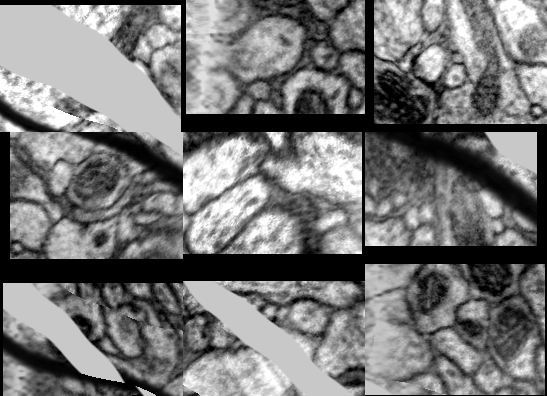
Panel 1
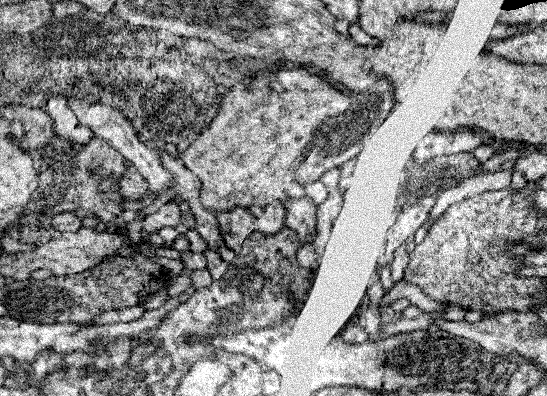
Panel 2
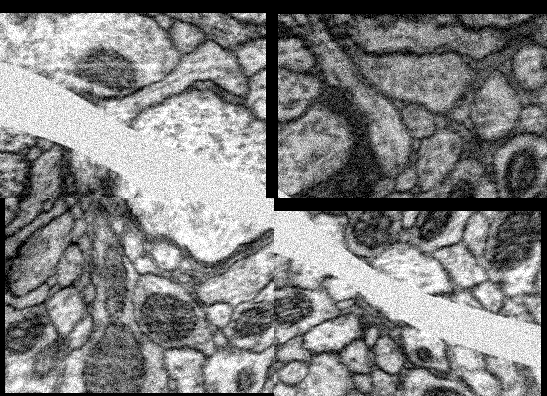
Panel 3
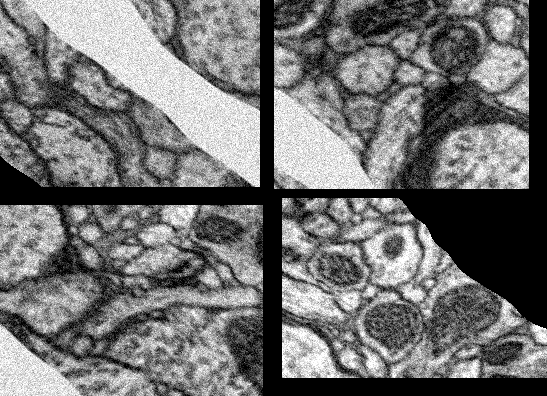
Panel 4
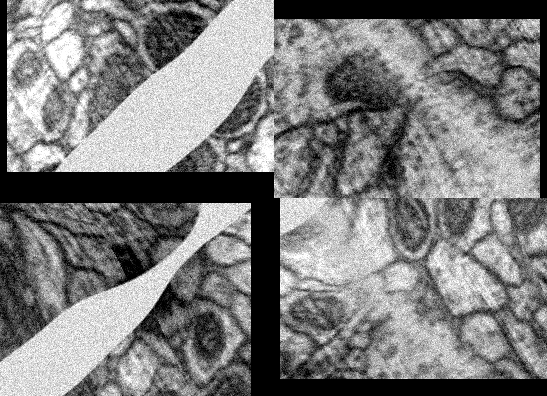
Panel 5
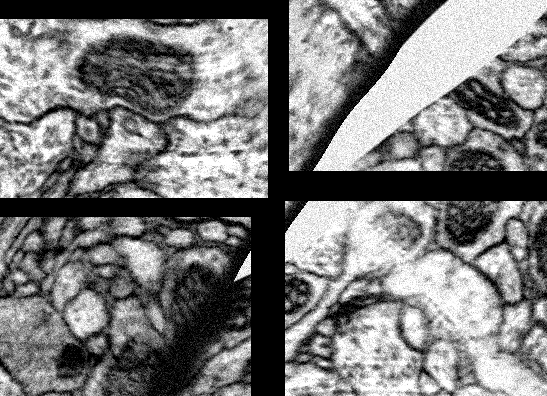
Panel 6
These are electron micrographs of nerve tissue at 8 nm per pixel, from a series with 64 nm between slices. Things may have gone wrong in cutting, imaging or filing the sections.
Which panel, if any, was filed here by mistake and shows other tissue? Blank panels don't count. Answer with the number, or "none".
2

